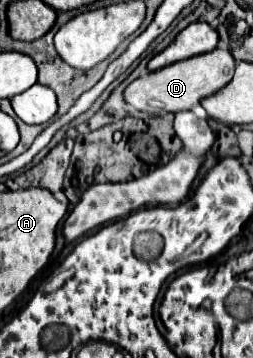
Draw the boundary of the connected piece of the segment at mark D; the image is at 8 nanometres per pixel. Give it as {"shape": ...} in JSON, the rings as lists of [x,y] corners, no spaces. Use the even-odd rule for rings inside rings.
{"shape":[[[217,47],[209,53],[195,55],[185,61],[167,65],[165,69],[157,69],[157,71],[149,71],[147,75],[141,75],[131,85],[127,85],[123,99],[127,105],[131,105],[139,111],[149,111],[149,113],[153,113],[153,107],[157,107],[157,105],[169,113],[187,111],[193,105],[197,105],[203,97],[213,95],[215,91],[225,87],[231,81],[233,71],[235,71],[235,59],[231,57],[229,49]]]}

